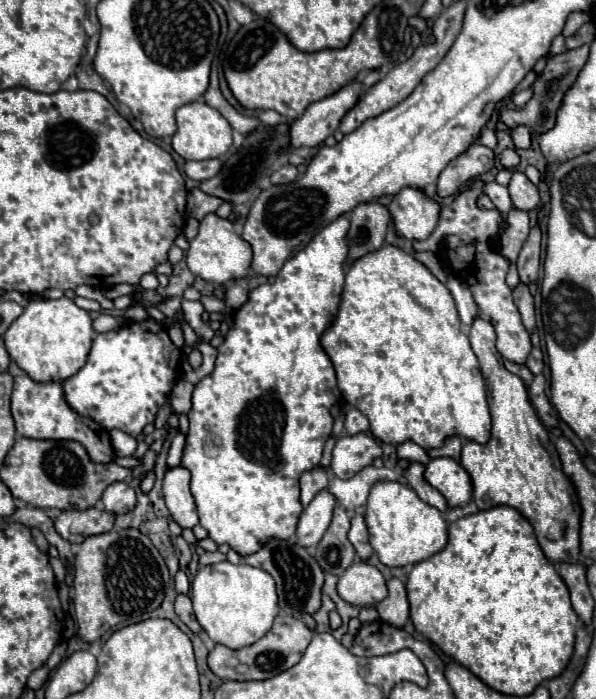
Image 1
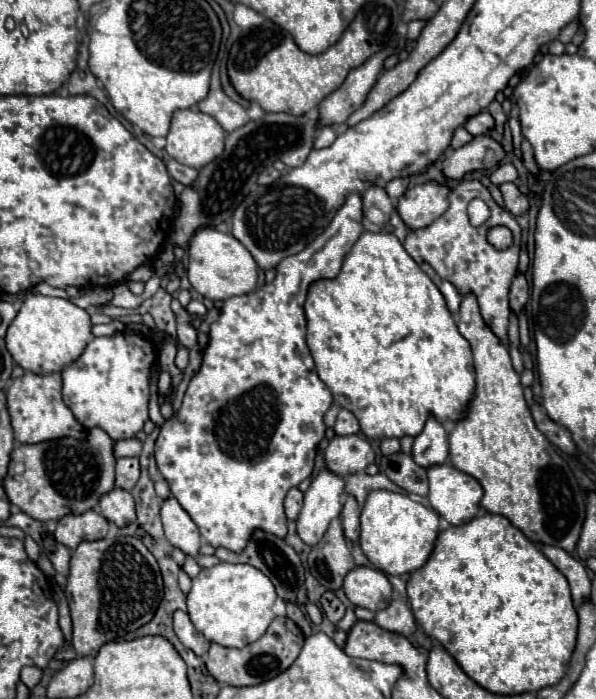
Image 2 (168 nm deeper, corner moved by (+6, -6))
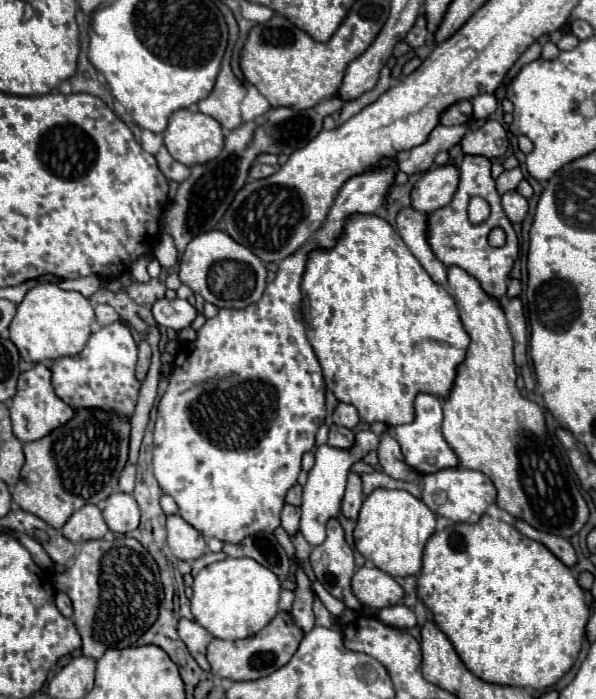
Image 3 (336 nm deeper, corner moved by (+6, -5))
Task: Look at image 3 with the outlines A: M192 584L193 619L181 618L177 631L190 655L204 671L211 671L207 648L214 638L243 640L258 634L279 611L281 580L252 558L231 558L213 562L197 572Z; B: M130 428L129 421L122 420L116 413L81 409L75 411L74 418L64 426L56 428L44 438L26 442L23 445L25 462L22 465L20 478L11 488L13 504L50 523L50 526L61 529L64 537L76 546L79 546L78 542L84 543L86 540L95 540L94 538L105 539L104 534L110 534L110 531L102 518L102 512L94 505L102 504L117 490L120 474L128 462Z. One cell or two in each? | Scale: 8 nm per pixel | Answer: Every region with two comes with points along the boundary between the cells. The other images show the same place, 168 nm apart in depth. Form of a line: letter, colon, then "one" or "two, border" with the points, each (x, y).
A: two, border (192, 619), (197, 621), (214, 637)
B: two, border (94, 504), (87, 503), (77, 509), (63, 523), (61, 529)

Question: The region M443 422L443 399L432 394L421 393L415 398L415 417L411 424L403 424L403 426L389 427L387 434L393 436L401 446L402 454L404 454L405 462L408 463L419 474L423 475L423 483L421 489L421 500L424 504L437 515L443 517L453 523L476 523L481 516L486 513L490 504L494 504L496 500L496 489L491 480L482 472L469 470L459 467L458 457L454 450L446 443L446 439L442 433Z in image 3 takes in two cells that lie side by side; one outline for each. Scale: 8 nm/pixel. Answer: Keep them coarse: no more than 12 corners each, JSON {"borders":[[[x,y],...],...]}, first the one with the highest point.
{"borders":[[[421,393],[411,424],[389,427],[419,474],[459,467],[442,433],[443,399]],[[482,472],[423,475],[421,500],[453,523],[476,523],[496,500]]]}

